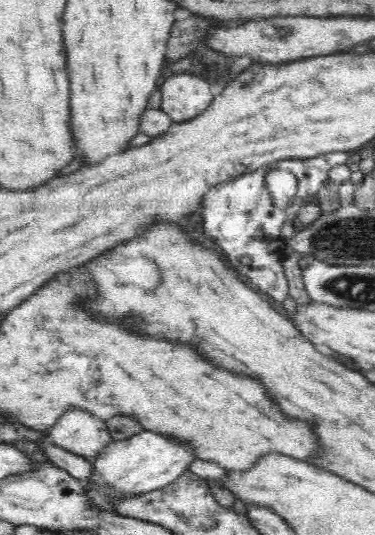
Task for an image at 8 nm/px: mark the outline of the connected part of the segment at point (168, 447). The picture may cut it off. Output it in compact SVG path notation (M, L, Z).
M143 428L140 433L123 440L115 440L105 449L105 452L94 461L96 475L92 477L94 481L86 490L97 505L112 509L108 496L113 496L120 490L134 493L162 487L180 477L196 459L198 454L192 441L180 439L174 433Z

